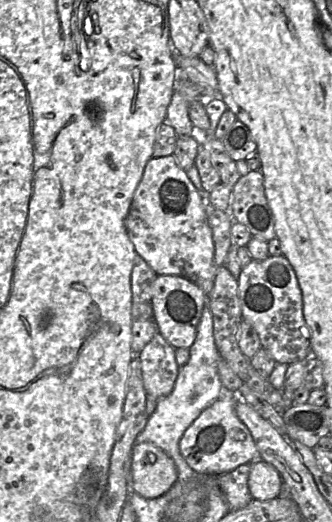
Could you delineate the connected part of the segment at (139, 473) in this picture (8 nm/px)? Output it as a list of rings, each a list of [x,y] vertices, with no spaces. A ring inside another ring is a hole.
[[[148,442],[133,445],[130,463],[132,491],[146,499],[163,495],[178,477],[173,459]]]

